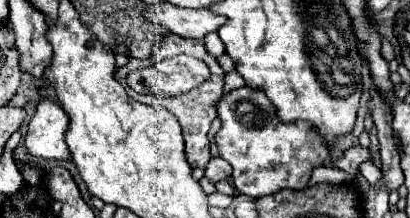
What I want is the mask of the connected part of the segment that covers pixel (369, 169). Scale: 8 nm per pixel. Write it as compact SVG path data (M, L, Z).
M371 160L364 162L360 166L360 173L369 182L369 184L376 183L381 177L381 171L377 168Z

